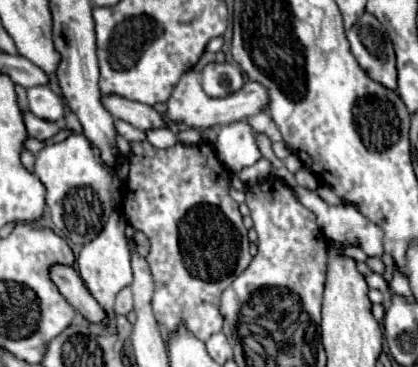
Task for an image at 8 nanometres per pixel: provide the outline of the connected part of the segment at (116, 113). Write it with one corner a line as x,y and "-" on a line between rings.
102,94
102,104
114,118
130,122
132,126
136,126
140,130
166,126
162,116
148,104
132,102
132,100
118,96
118,94

